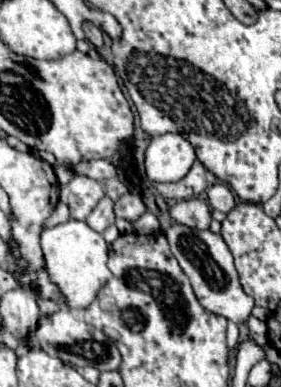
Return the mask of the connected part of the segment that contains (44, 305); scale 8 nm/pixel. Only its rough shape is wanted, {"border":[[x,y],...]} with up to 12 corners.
{"border":[[32,286],[32,292],[36,296],[38,308],[42,316],[54,314],[60,310],[60,304],[54,300],[40,298],[36,292],[36,286]]}

